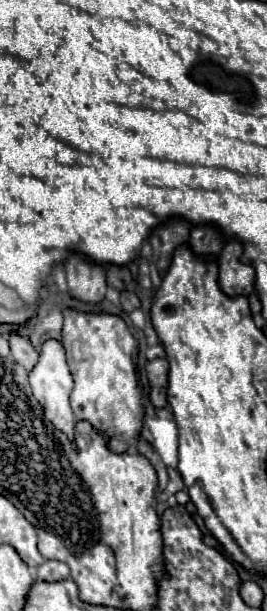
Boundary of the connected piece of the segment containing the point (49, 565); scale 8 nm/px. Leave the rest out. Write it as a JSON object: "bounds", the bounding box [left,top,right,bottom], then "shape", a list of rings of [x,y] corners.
{"bounds":[37,561,69,581],"shape":[[[45,561],[39,571],[37,577],[41,581],[61,581],[69,577],[69,567],[63,561]]]}

